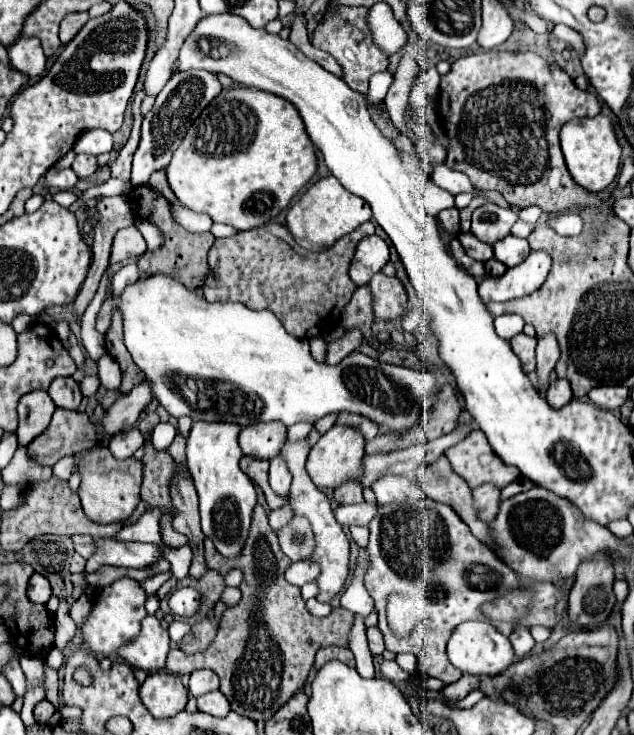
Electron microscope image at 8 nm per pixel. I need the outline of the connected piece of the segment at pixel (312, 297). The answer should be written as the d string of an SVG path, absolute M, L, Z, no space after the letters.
M268 222L248 232L236 232L230 238L218 238L208 252L210 274L202 284L208 302L242 302L248 308L266 308L276 314L288 334L296 338L316 338L332 332L340 322L342 308L350 302L356 284L348 276L350 260L358 242L374 234L374 224L366 222L346 234L326 252L300 256L294 248L276 234L288 234L286 226Z

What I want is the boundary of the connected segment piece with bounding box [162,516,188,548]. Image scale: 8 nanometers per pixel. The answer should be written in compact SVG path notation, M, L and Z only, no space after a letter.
M164 516L164 518L162 518L162 540L164 540L168 546L179 548L185 545L185 543L188 542L188 539L183 534L172 530L170 520L172 520L172 516Z

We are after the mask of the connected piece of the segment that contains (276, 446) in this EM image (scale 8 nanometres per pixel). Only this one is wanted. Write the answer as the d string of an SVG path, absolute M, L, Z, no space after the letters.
M264 422L264 424L250 424L240 430L238 444L244 456L264 458L270 460L282 450L286 440L286 426L280 422Z

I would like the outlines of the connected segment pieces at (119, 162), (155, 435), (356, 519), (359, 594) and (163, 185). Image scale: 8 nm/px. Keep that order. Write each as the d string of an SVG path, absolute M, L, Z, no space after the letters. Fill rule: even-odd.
M140 90L134 94L134 100L132 100L132 114L134 114L134 124L132 124L132 132L130 132L130 138L128 142L124 144L124 148L120 150L118 158L110 164L110 170L112 170L112 176L114 178L120 178L124 182L130 180L130 166L132 166L132 156L138 148L138 142L140 142L140 126L142 126L142 112L140 112L140 104L144 100L146 92Z
M160 422L152 432L152 444L154 444L156 452L166 450L168 444L174 440L174 436L176 436L176 428L168 422Z
M340 504L336 508L336 520L340 524L352 526L352 524L360 524L360 526L368 526L368 522L376 516L376 506L372 504Z
M360 548L358 558L356 558L356 568L352 574L352 582L346 588L346 592L340 596L340 606L344 606L350 612L364 614L364 616L372 612L372 598L368 596L364 588L364 574L368 572L368 564L370 564L368 552L366 548ZM364 606L370 606L370 608L364 608Z
M164 170L154 172L154 174L150 176L150 180L148 180L148 186L150 186L152 190L160 192L168 202L178 202L176 196L174 196L174 192L168 188L168 182L166 182L166 176L164 176Z

